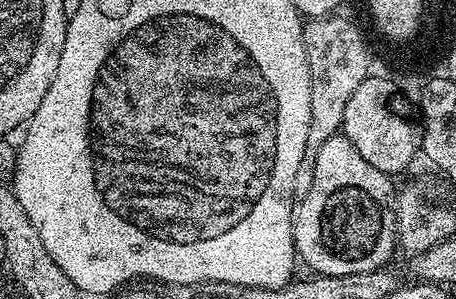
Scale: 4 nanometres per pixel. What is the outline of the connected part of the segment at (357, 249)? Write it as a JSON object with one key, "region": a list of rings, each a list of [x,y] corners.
{"region":[[[341,134],[330,136],[327,140],[321,141],[316,148],[316,170],[312,174],[312,186],[306,196],[297,201],[294,214],[294,250],[299,261],[302,260],[310,267],[311,273],[319,276],[339,276],[340,274],[360,274],[360,270],[376,270],[387,267],[391,262],[390,255],[396,252],[396,241],[398,238],[398,228],[394,224],[394,201],[396,199],[396,188],[393,188],[391,177],[384,175],[376,166],[371,166],[369,162],[364,162],[360,158],[360,150],[348,142],[348,138]]]}

